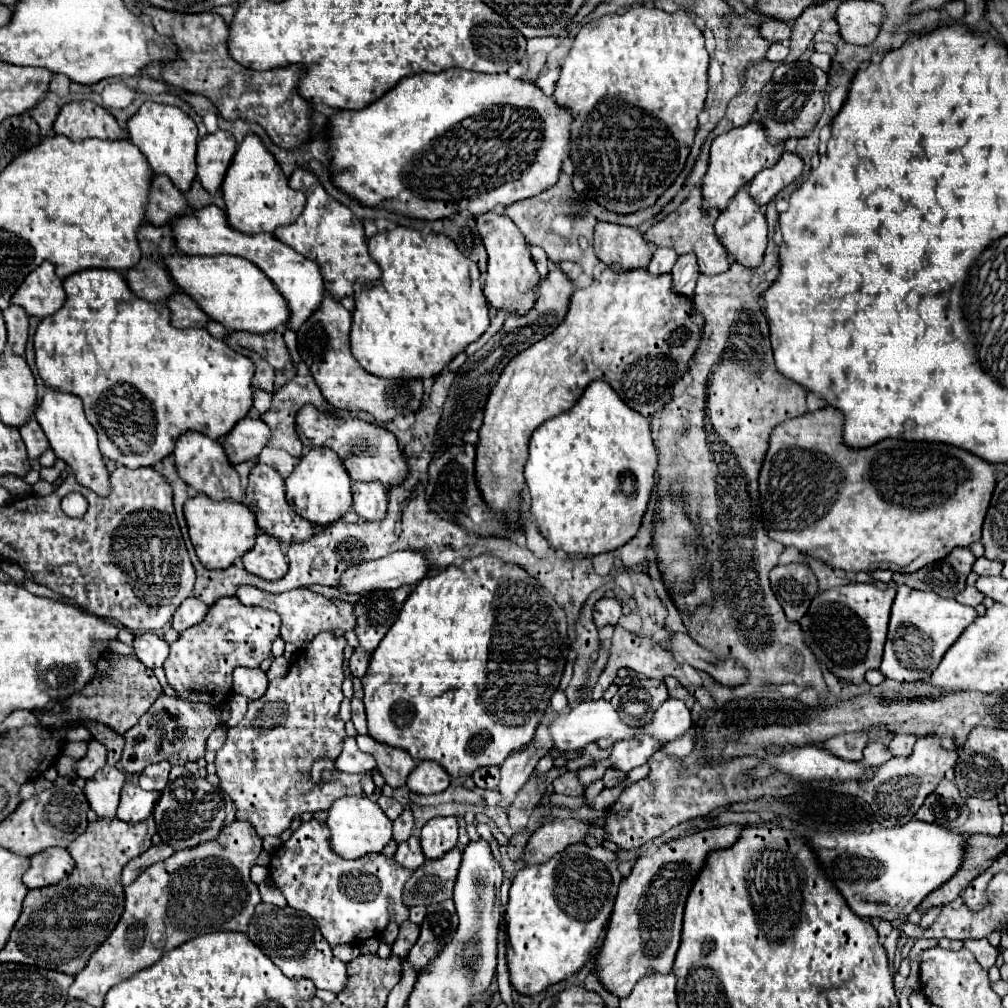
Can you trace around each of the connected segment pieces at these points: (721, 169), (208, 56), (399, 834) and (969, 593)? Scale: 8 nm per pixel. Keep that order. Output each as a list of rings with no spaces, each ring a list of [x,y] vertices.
[[[748,122],[744,126],[732,128],[730,132],[724,132],[722,136],[714,138],[710,148],[710,164],[708,172],[702,182],[702,196],[704,196],[704,208],[718,208],[724,210],[730,202],[730,198],[736,194],[736,190],[744,184],[748,184],[760,170],[770,168],[778,162],[782,152],[786,150],[786,142],[770,144],[766,130],[760,122]]]
[[[152,6],[142,8],[150,16],[158,34],[164,34],[180,48],[178,62],[170,62],[162,70],[164,82],[186,92],[198,92],[210,98],[226,120],[250,120],[260,124],[274,144],[292,150],[308,142],[312,128],[312,108],[300,96],[298,82],[306,74],[306,66],[274,68],[266,72],[250,70],[238,64],[228,52],[230,28],[216,12],[206,14],[174,14]]]
[[[404,808],[402,814],[394,820],[394,840],[404,842],[412,834],[412,812],[410,808]]]
[[[966,586],[966,588],[956,596],[956,600],[962,602],[962,604],[968,604],[968,606],[978,606],[978,604],[982,604],[984,594],[982,594],[976,586]]]

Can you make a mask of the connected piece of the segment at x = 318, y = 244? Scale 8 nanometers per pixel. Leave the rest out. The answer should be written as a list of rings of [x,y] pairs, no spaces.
[[[296,168],[292,172],[290,186],[304,190],[306,208],[298,216],[298,220],[278,228],[274,232],[274,236],[278,240],[282,240],[284,244],[288,244],[290,248],[294,248],[298,254],[314,260],[322,270],[326,290],[332,292],[336,298],[344,298],[348,294],[354,294],[352,286],[354,286],[356,278],[360,278],[360,276],[364,276],[366,280],[378,280],[380,268],[376,266],[376,262],[368,254],[364,228],[362,228],[362,222],[354,216],[354,212],[348,206],[340,204],[336,198],[332,198],[324,190],[320,180],[304,168]]]

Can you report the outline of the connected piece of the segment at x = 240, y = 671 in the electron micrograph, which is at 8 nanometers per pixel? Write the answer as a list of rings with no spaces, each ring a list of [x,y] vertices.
[[[236,668],[234,670],[234,692],[250,700],[262,698],[268,686],[268,678],[260,668]]]

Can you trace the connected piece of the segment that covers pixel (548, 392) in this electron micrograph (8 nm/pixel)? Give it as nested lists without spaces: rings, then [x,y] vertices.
[[[606,266],[606,270],[592,280],[590,286],[578,288],[570,296],[568,314],[562,326],[542,338],[542,342],[522,350],[522,354],[516,354],[506,364],[488,396],[484,424],[478,432],[480,442],[476,446],[478,486],[486,498],[486,504],[504,512],[512,530],[520,528],[520,490],[524,486],[522,472],[532,432],[548,418],[570,410],[592,380],[606,380],[630,408],[646,418],[652,418],[666,406],[666,400],[674,396],[676,382],[680,382],[690,370],[690,362],[702,340],[702,330],[704,318],[694,310],[694,302],[688,296],[672,290],[672,274],[654,276],[648,270],[618,270],[614,266]]]

